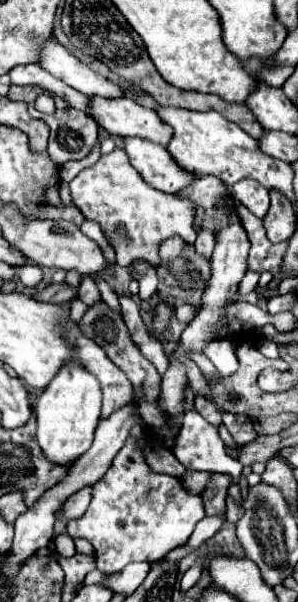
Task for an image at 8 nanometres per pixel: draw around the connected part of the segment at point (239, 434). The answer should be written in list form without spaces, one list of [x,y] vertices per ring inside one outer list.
[[[223,414],[223,424],[231,432],[231,436],[239,444],[239,448],[245,446],[245,444],[249,444],[249,440],[253,440],[257,436],[257,432],[253,430],[253,422],[247,420],[247,418],[243,418],[243,416]]]

